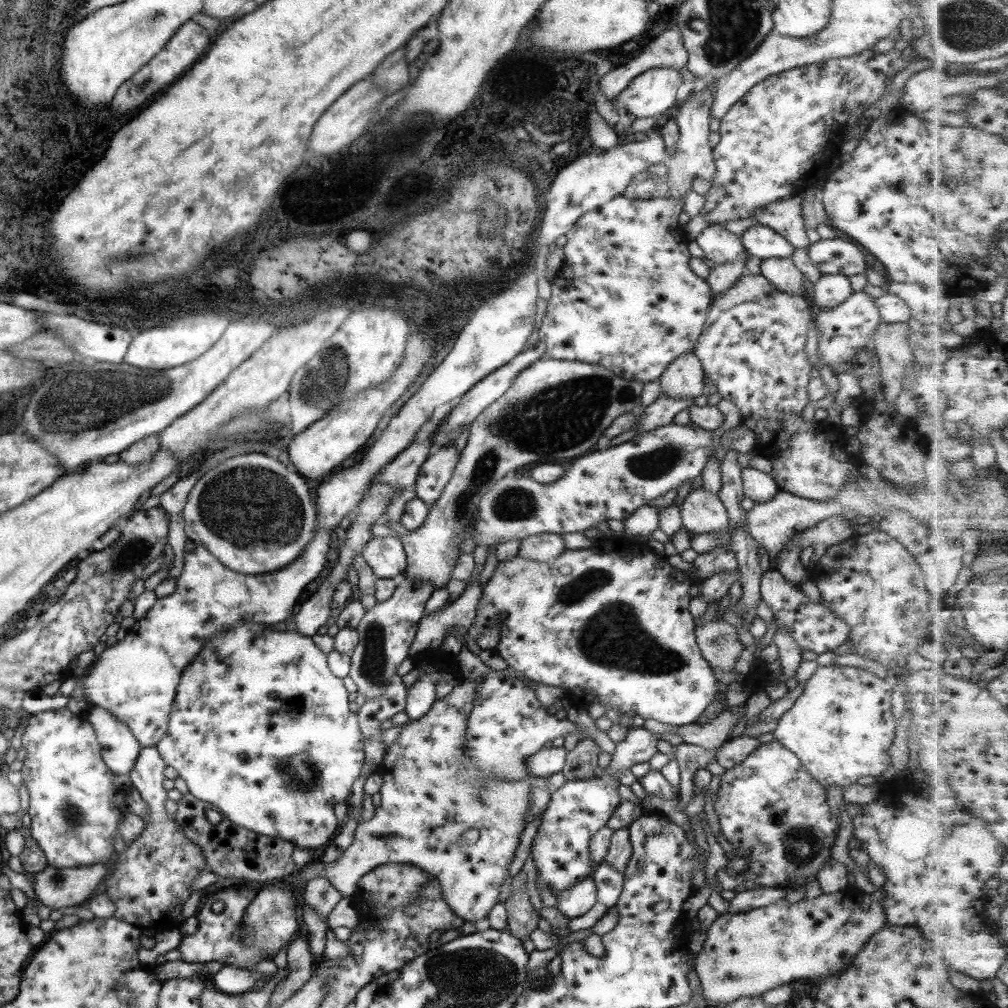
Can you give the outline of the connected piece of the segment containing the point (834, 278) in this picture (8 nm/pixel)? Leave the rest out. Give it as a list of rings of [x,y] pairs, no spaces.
[[[822,274],[818,281],[810,287],[810,300],[813,308],[837,306],[851,293],[849,280],[842,274]]]

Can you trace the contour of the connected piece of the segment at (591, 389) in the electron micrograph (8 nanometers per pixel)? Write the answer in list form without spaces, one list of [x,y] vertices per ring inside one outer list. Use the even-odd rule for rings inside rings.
[[[553,358],[538,359],[521,371],[502,396],[477,414],[475,420],[468,426],[469,434],[465,446],[459,453],[451,478],[443,488],[441,496],[428,507],[427,517],[421,526],[407,534],[396,534],[384,526],[373,526],[373,534],[375,537],[391,534],[400,538],[406,556],[403,575],[407,575],[414,581],[423,579],[432,582],[435,589],[445,587],[455,559],[461,554],[457,549],[459,542],[474,535],[472,522],[481,496],[488,492],[495,482],[504,478],[509,470],[515,470],[523,464],[529,464],[529,462],[561,464],[569,458],[574,459],[585,454],[617,416],[630,413],[634,406],[640,405],[641,388],[641,383],[617,378],[603,366],[553,360]]]

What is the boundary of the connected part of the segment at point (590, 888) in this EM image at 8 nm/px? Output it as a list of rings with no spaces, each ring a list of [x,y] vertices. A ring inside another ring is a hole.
[[[591,878],[559,891],[556,896],[557,908],[567,918],[577,918],[585,914],[596,903],[596,889]]]

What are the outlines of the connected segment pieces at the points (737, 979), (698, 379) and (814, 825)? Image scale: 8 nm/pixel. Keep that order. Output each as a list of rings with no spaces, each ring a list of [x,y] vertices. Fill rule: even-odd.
[[[851,884],[833,894],[824,894],[808,901],[789,905],[777,901],[744,913],[717,915],[710,924],[703,947],[694,956],[693,968],[698,976],[701,996],[707,1006],[721,1006],[739,997],[760,996],[763,992],[792,981],[831,976],[842,971],[851,958],[863,950],[865,942],[886,923],[880,901],[869,899]]]
[[[692,351],[671,360],[659,376],[660,392],[667,398],[692,400],[703,394],[703,372]]]
[[[776,740],[761,743],[743,762],[724,769],[716,788],[713,811],[720,823],[721,836],[735,851],[749,850],[749,862],[740,872],[751,887],[788,887],[792,878],[817,875],[831,855],[838,831],[838,819],[827,806],[826,790],[801,766],[800,760]]]

